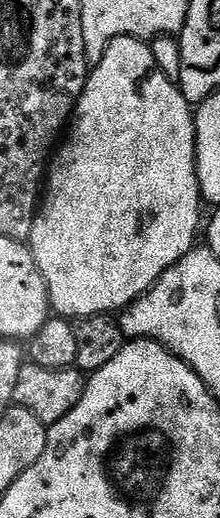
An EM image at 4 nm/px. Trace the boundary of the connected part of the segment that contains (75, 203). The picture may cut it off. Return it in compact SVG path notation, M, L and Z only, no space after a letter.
M120 36L111 40L100 64L93 66L90 73L86 75L84 92L74 108L68 133L49 163L48 177L44 182L44 197L41 199L38 213L34 215L28 245L46 281L50 293L50 305L61 317L77 320L93 314L113 315L115 312L125 310L143 294L148 293L160 280L160 276L164 276L164 272L168 272L168 268L176 264L176 260L180 260L193 250L196 245L194 237L197 234L199 237L200 227L204 222L204 214L202 218L204 199L198 187L198 153L194 139L195 111L191 103L182 95L175 79L171 75L169 78L158 67L157 57L159 58L159 55L153 45L141 38Z

